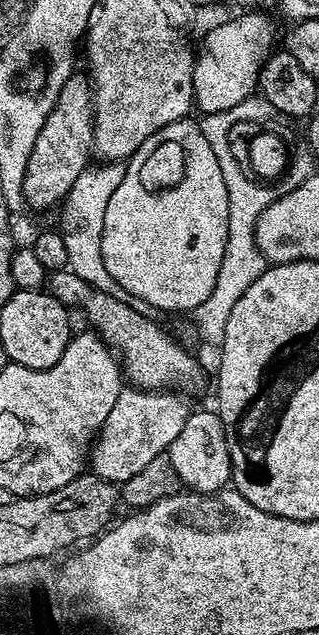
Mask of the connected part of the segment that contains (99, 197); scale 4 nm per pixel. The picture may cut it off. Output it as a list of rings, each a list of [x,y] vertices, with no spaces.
[[[118,160],[89,165],[79,174],[64,199],[61,208],[60,233],[66,245],[67,267],[86,280],[96,290],[115,293],[117,285],[102,259],[102,227],[105,223],[106,207],[125,175],[126,164]]]

